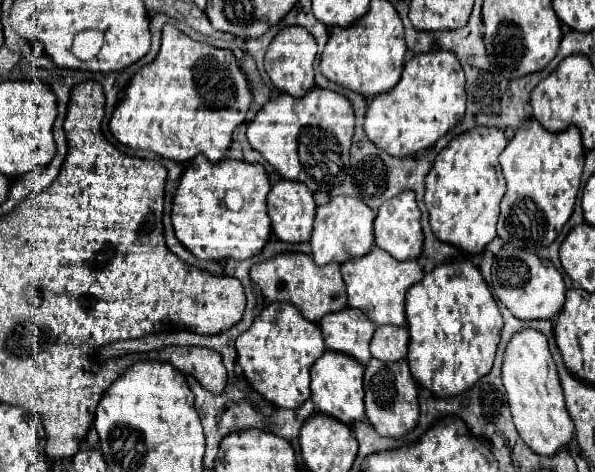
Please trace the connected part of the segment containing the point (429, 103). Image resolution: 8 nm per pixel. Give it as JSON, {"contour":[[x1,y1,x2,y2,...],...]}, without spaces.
{"contour":[[431,51,423,55,415,55,409,63,405,63,401,81,387,93,375,95,369,103,365,117,365,133,371,143,379,149,387,151,391,157,409,157,421,149,429,149,437,143,439,137,449,133,465,115,465,73,451,51]]}

